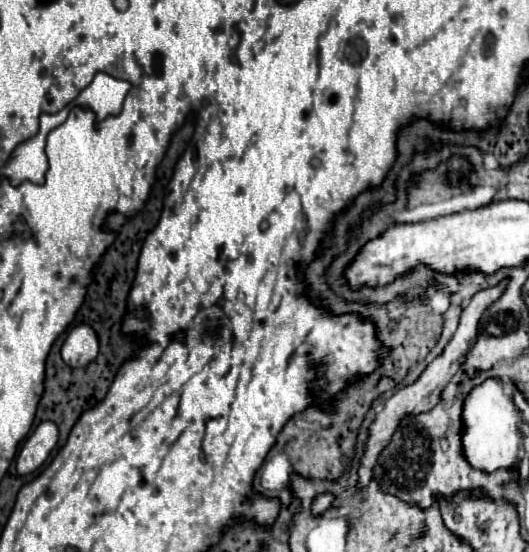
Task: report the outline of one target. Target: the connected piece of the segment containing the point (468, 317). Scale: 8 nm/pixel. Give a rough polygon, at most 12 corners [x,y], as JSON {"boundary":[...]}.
{"boundary":[[508,278],[474,294],[450,348],[400,388],[376,416],[360,486],[406,416],[432,410],[478,338],[478,322]]}

